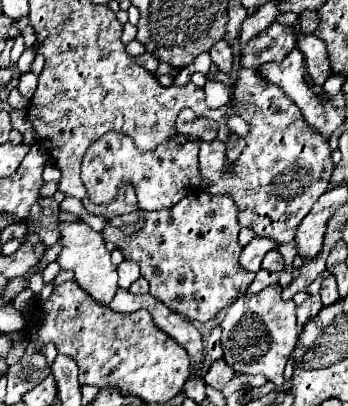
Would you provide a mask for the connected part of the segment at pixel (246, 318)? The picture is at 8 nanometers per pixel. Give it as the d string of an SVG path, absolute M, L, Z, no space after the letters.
M269 285L257 295L239 297L229 309L221 323L223 335L223 359L235 371L235 375L251 373L265 375L279 389L283 387L283 369L297 345L297 319L295 319L295 301L281 299L279 285Z

